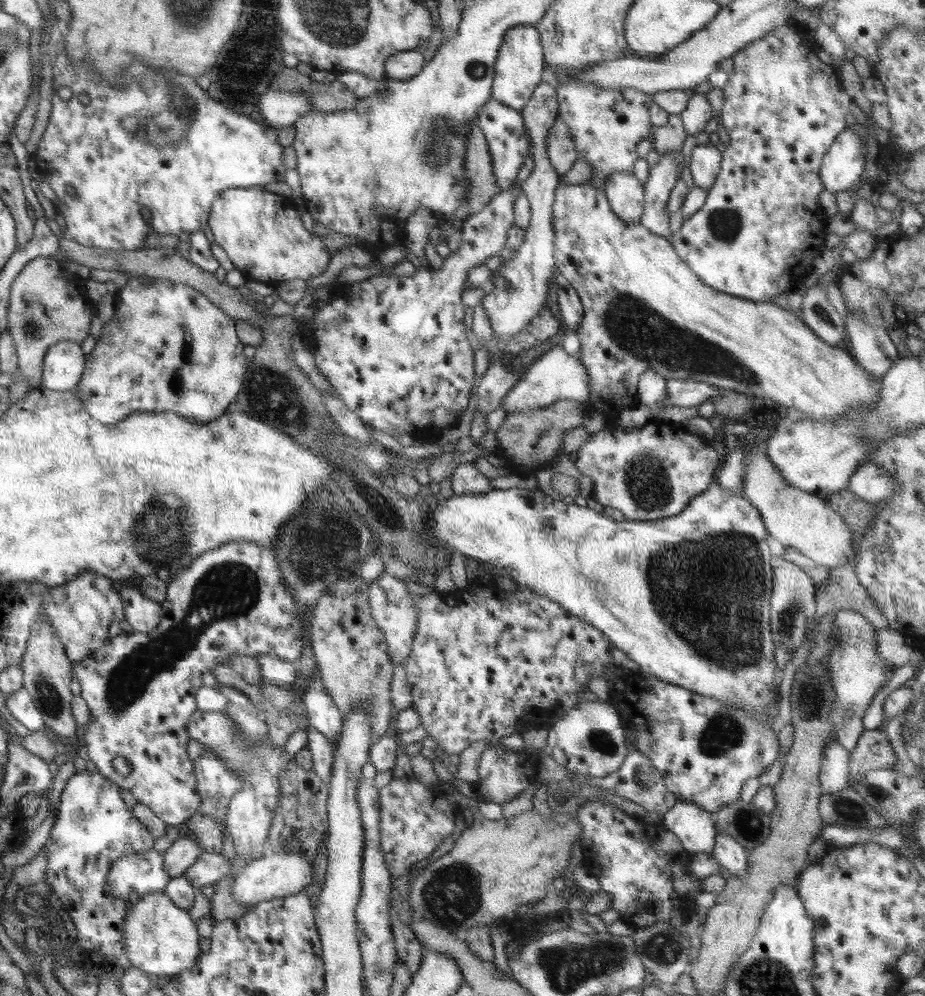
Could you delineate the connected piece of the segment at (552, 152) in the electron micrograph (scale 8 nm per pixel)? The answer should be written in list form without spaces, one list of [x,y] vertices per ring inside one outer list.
[[[556,119],[552,128],[548,130],[546,136],[546,151],[548,151],[548,159],[554,170],[563,175],[568,172],[574,162],[576,162],[576,143],[572,139],[572,133],[562,122],[562,119]]]

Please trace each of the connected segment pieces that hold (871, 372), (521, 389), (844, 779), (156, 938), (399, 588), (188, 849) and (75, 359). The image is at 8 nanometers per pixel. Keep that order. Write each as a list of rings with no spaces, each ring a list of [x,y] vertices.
[[[846,311],[847,348],[872,379],[883,379],[884,374],[900,359],[900,352],[886,331],[866,325],[855,312]]]
[[[561,345],[552,347],[528,368],[524,380],[519,380],[514,388],[509,390],[507,396],[502,398],[500,408],[504,408],[506,414],[508,414],[514,411],[544,408],[546,405],[556,402],[556,400],[564,398],[586,404],[588,398],[590,398],[588,380],[588,370],[579,358],[569,356]]]
[[[832,740],[824,748],[824,758],[820,762],[821,793],[830,795],[849,787],[849,756],[837,740]]]
[[[164,891],[151,892],[138,898],[127,914],[123,936],[126,944],[126,953],[123,955],[125,965],[156,974],[163,980],[177,977],[182,971],[192,968],[201,956],[199,940],[197,924],[188,911],[172,903]]]
[[[388,572],[372,581],[368,586],[368,605],[376,624],[384,631],[384,639],[388,645],[388,655],[392,657],[392,665],[400,665],[412,652],[412,639],[416,634],[417,606],[416,599],[405,588],[406,581],[393,578]]]
[[[179,838],[163,853],[164,868],[170,878],[182,877],[188,866],[203,853],[206,850],[196,838]]]
[[[58,342],[46,351],[41,386],[50,390],[73,391],[85,370],[84,352],[80,344]]]

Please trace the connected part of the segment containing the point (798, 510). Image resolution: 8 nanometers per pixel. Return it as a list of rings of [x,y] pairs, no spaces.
[[[764,448],[750,449],[746,455],[743,492],[744,497],[760,511],[768,535],[779,540],[785,548],[798,549],[816,563],[830,567],[830,570],[848,563],[854,540],[848,522],[833,510],[827,499],[788,483],[772,465]]]

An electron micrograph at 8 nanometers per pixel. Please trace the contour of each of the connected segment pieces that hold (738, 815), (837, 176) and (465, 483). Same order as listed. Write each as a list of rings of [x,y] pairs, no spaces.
[[[739,800],[712,815],[716,831],[728,834],[746,852],[755,850],[770,837],[771,817],[752,803]]]
[[[844,130],[830,145],[820,166],[820,178],[824,189],[833,194],[849,190],[857,183],[866,164],[866,145],[856,131]]]
[[[472,462],[459,463],[447,479],[450,480],[453,494],[456,496],[484,494],[494,490],[490,483],[491,478],[480,473]]]

